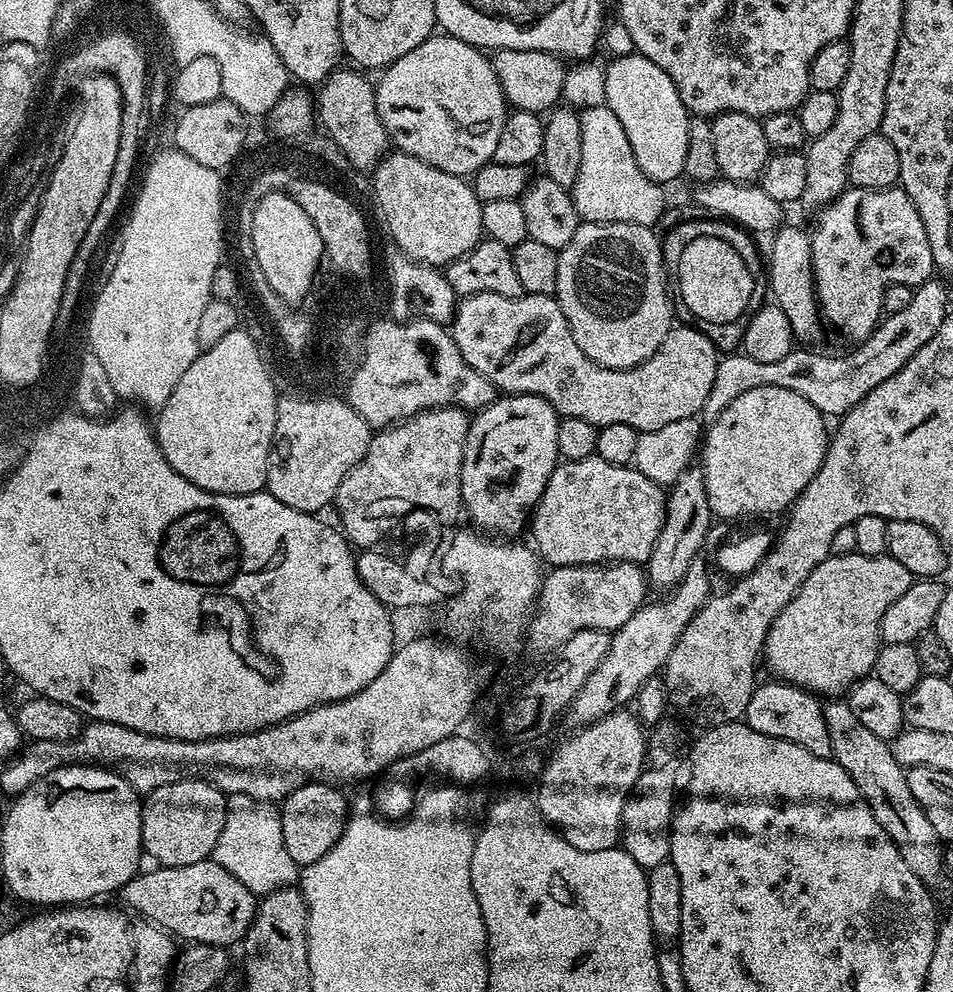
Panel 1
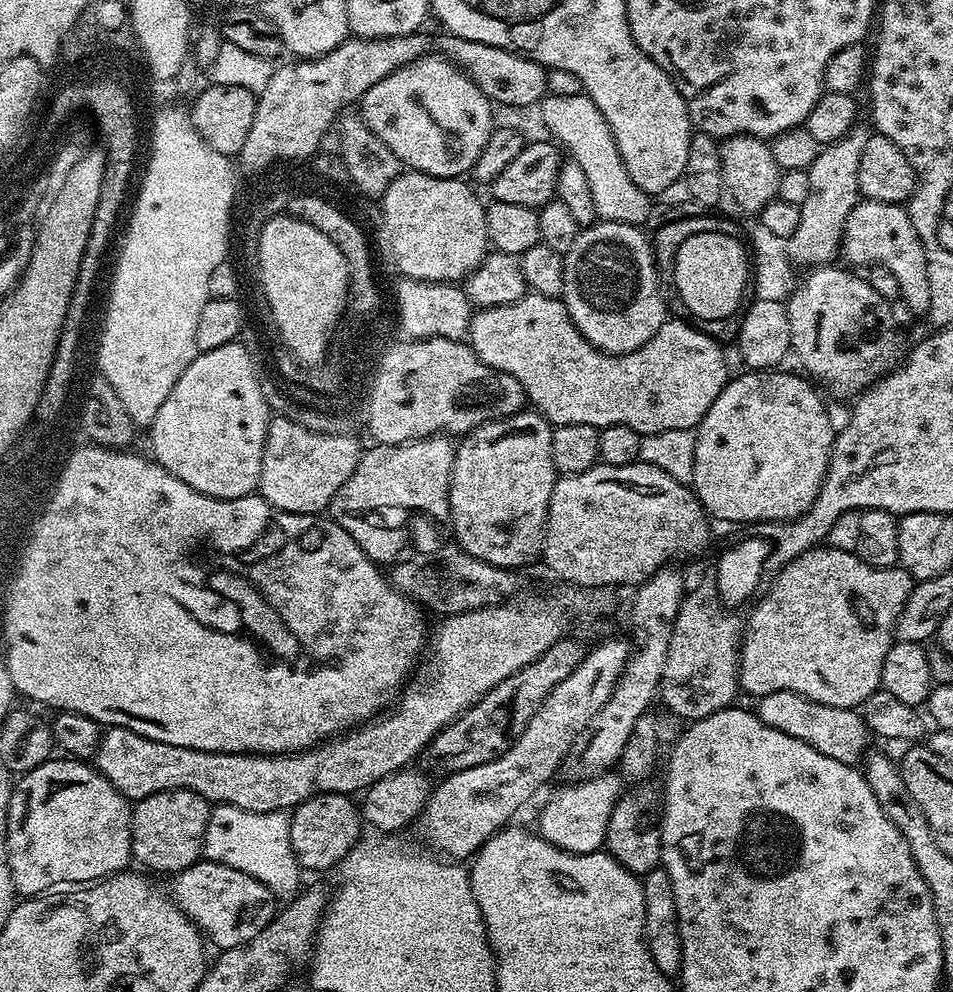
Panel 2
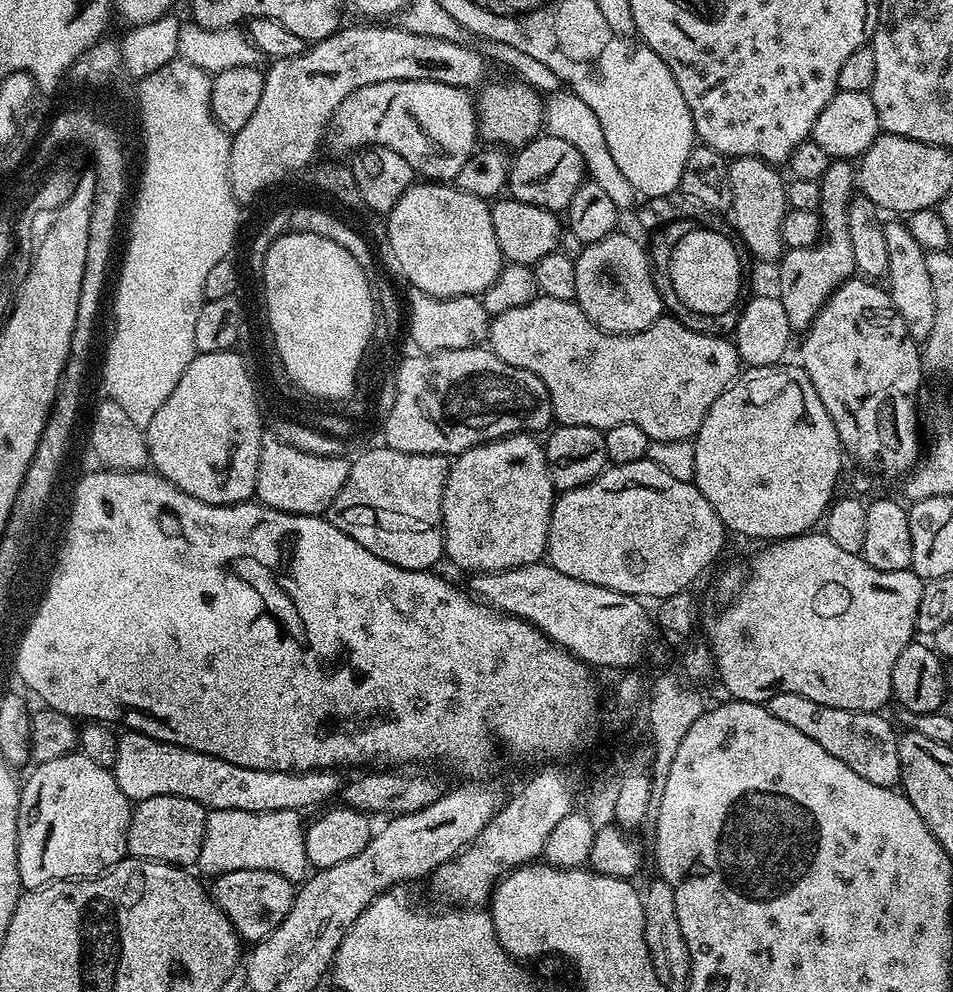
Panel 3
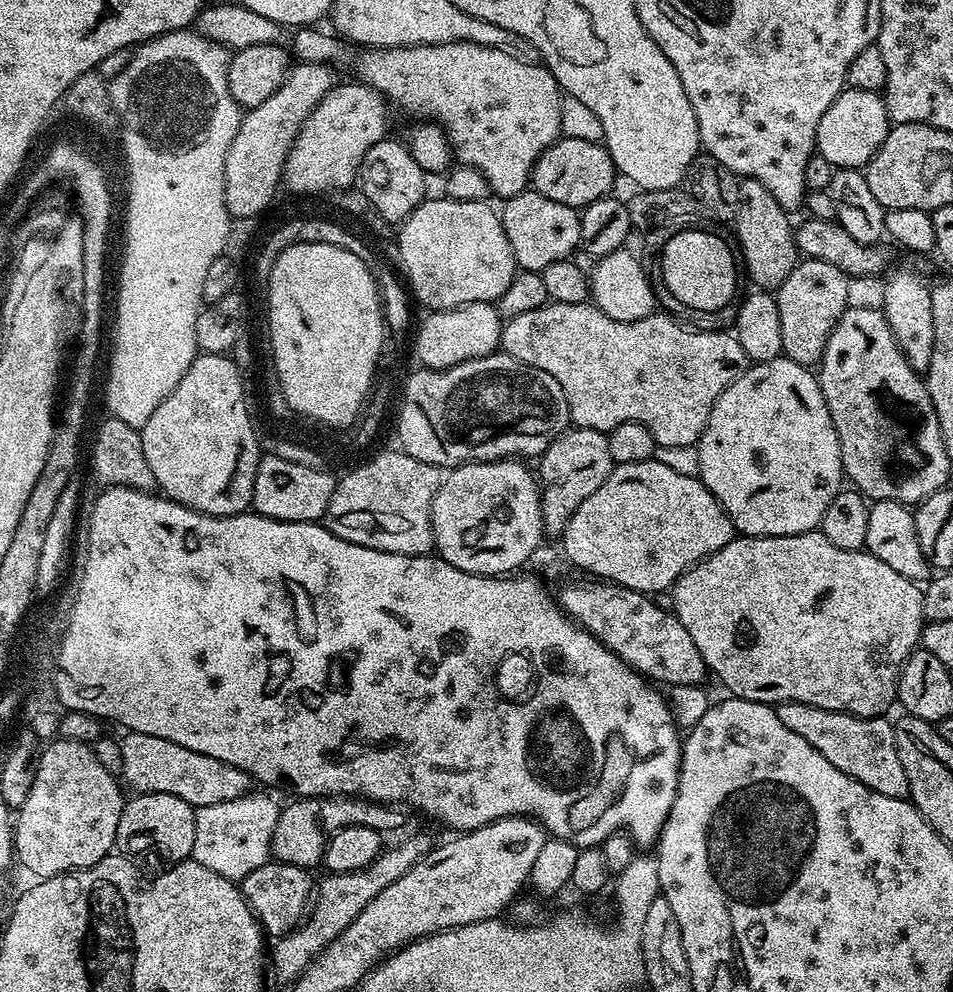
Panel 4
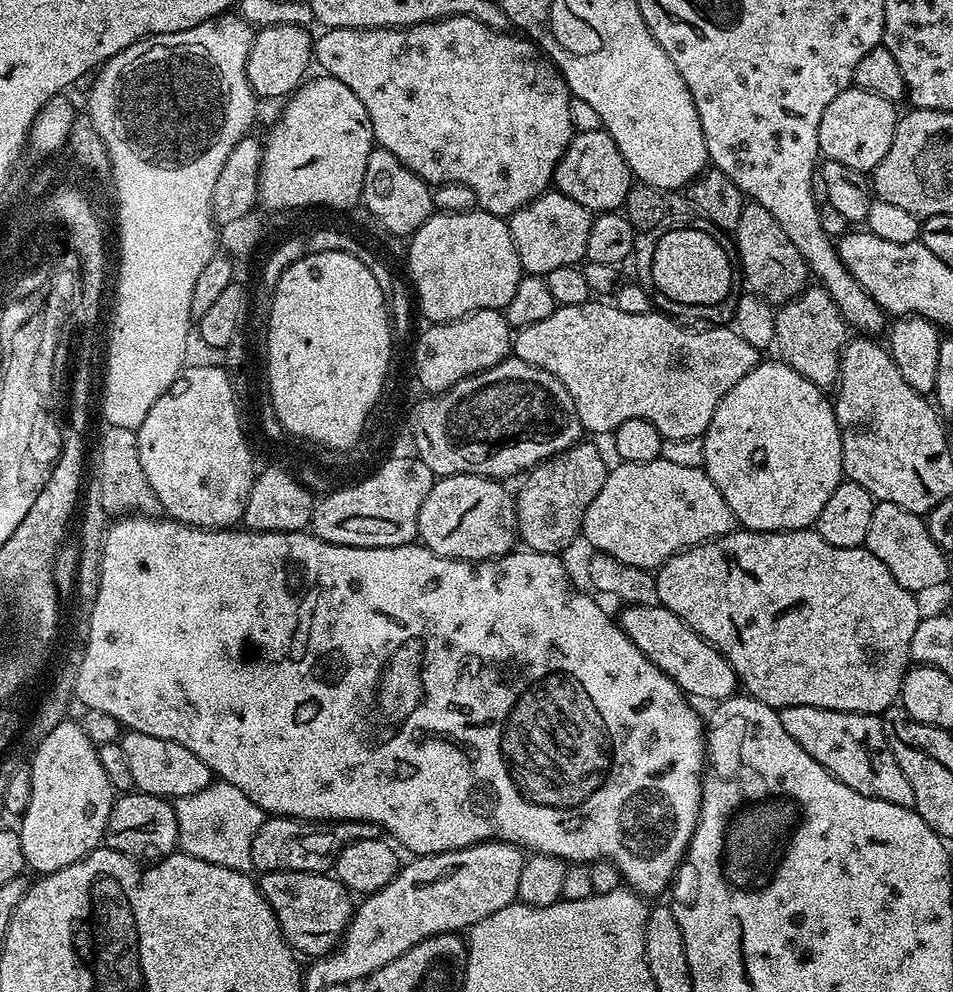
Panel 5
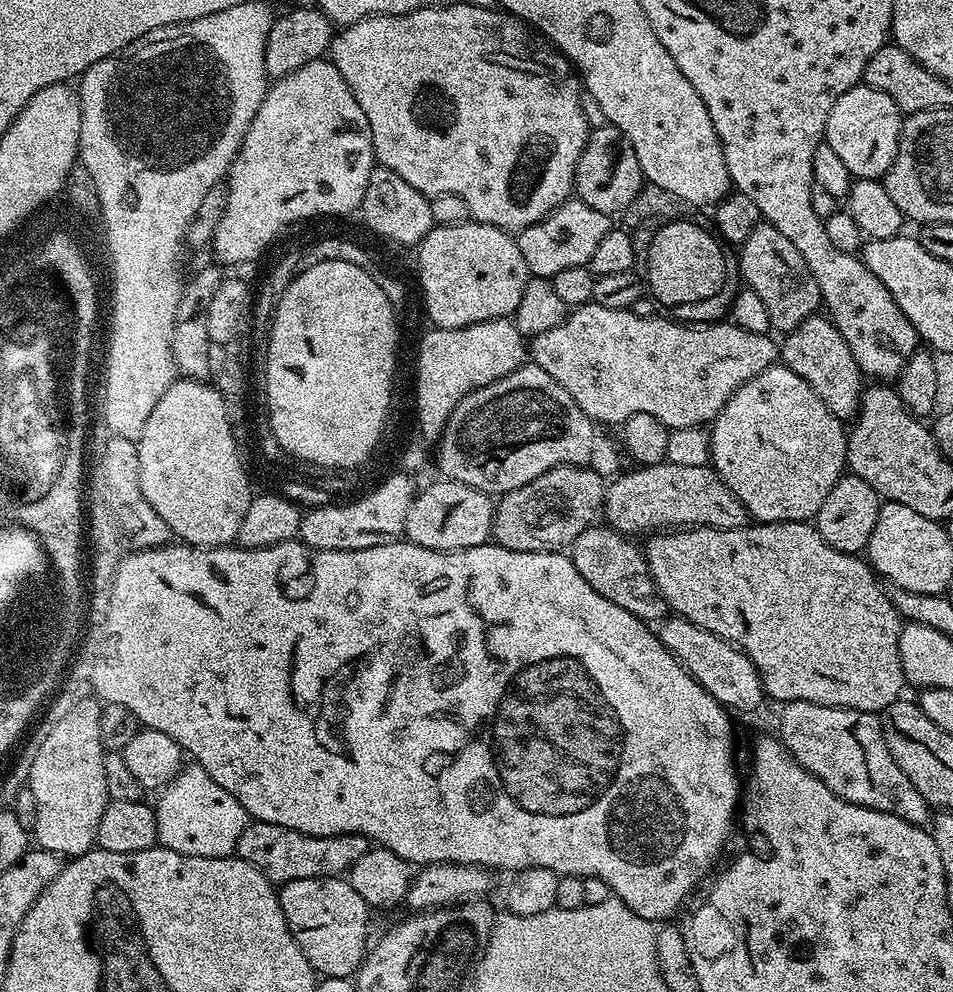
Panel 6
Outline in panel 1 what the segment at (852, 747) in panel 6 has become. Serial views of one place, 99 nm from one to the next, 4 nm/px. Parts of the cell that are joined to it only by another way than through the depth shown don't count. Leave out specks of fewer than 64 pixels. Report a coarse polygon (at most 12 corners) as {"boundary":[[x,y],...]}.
{"boundary":[[761,683],[742,720],[818,758],[832,751],[817,697]]}

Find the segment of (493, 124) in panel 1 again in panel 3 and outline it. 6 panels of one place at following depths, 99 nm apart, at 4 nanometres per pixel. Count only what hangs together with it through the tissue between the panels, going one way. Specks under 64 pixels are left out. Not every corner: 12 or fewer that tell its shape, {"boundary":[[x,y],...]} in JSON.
{"boundary":[[433,80],[362,86],[334,142],[389,148],[428,182],[478,148],[476,105]]}

